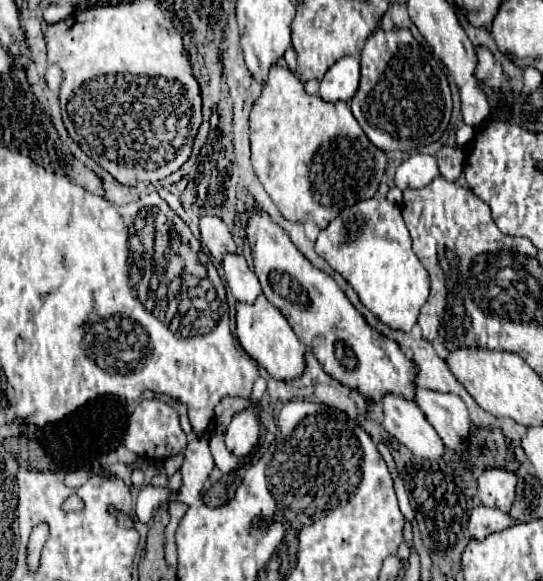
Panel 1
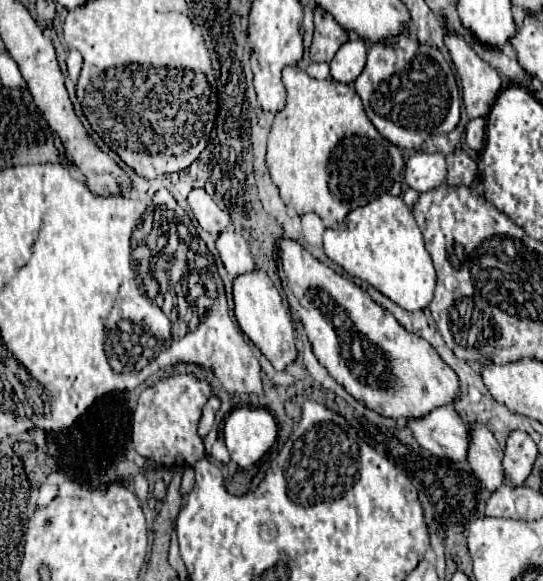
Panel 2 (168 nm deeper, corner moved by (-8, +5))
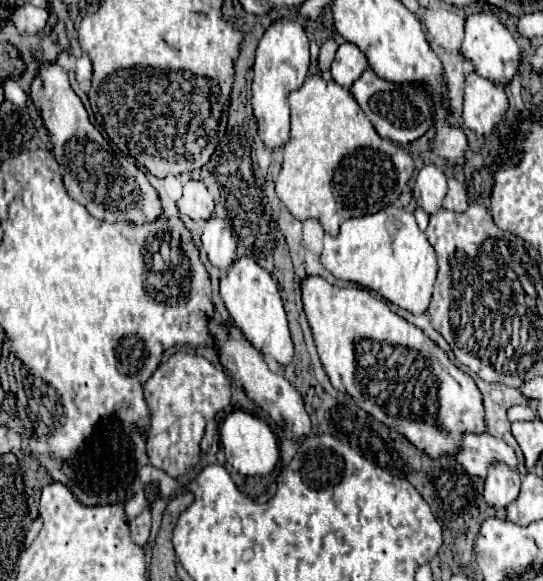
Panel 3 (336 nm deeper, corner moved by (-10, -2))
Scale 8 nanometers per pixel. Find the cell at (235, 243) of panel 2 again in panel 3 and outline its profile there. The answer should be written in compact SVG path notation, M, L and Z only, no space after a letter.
M212 217L204 223L202 245L204 245L204 249L208 253L208 259L214 267L226 271L238 259L234 239L236 237L232 233L232 227L226 221L222 221L218 217Z

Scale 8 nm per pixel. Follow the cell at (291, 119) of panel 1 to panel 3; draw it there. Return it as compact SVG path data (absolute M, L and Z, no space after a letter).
M310 75L300 89L290 91L288 99L292 125L290 139L282 147L284 161L276 177L276 195L296 219L318 219L326 233L338 235L342 221L378 213L398 201L412 177L414 161L400 145L376 135L346 87Z

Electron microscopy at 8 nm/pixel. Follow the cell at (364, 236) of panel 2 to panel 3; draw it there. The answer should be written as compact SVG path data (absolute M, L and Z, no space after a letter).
M386 207L374 215L364 215L358 219L348 219L340 225L340 233L338 237L324 237L324 251L322 251L322 265L336 277L342 281L354 281L366 289L376 291L378 295L382 295L384 299L388 299L390 303L420 315L428 309L430 299L432 299L432 287L434 287L434 279L436 279L436 253L432 251L432 245L428 243L426 235L418 229L416 219L410 211L402 209L402 207Z

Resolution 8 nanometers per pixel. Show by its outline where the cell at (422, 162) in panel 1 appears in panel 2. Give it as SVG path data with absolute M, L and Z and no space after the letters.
M416 152L408 158L404 170L406 184L424 194L446 182L446 162L440 152Z

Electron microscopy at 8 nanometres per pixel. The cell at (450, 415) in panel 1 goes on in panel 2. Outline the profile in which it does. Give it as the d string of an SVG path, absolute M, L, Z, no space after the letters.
M472 424L468 464L488 492L496 492L506 482L502 458L504 450L500 448L492 432L486 426Z

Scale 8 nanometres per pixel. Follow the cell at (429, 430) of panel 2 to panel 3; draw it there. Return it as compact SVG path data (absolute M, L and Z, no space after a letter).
M464 433L454 459L476 477L486 477L486 469L492 461L504 461L510 467L516 467L518 463L514 451L490 433Z

